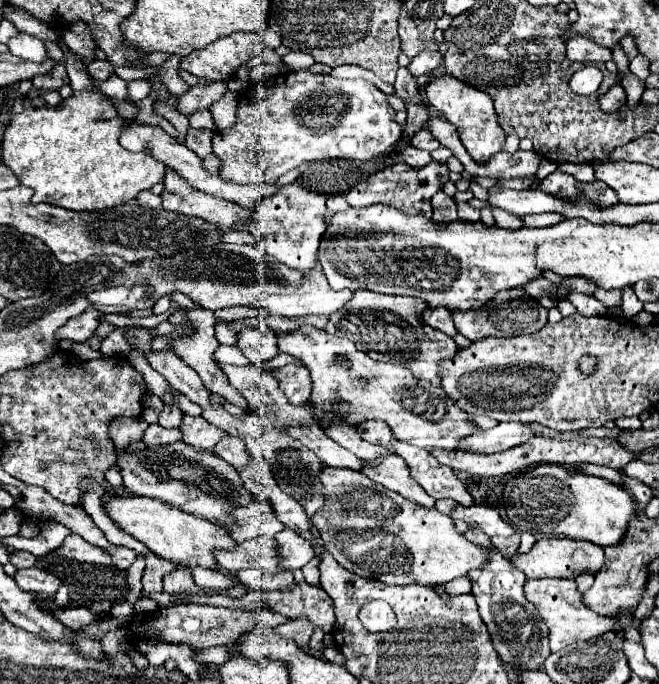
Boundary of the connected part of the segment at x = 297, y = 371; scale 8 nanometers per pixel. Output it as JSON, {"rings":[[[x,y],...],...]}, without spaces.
{"rings":[[[295,361],[291,365],[273,369],[273,375],[279,381],[281,391],[289,397],[293,405],[305,405],[305,401],[311,395],[311,377],[305,365]]]}

